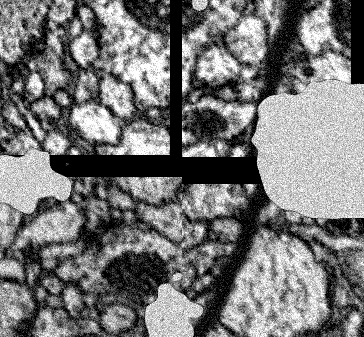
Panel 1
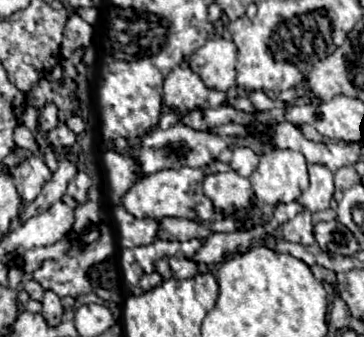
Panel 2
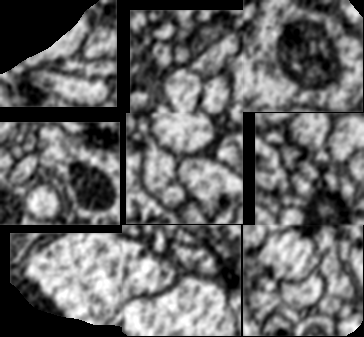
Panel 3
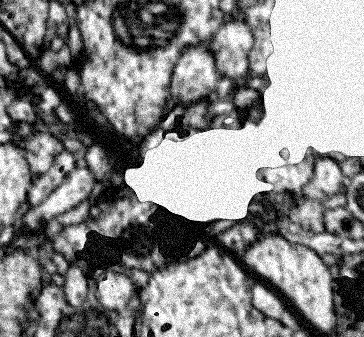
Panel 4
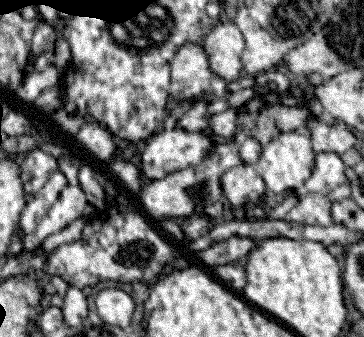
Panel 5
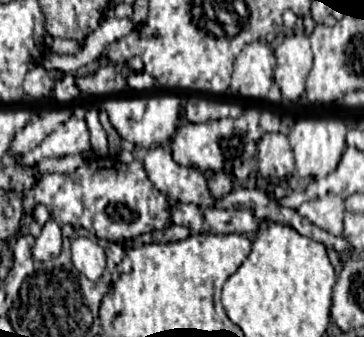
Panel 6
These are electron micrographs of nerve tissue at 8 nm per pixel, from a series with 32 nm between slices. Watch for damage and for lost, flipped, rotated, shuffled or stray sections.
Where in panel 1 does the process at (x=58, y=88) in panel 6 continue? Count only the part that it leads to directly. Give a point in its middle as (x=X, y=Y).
(x=35, y=84)

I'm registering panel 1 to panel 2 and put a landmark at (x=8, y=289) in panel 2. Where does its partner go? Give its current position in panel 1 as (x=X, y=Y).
(x=26, y=284)

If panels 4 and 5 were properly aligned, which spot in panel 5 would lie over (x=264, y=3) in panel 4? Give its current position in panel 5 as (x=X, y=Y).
(x=250, y=4)

